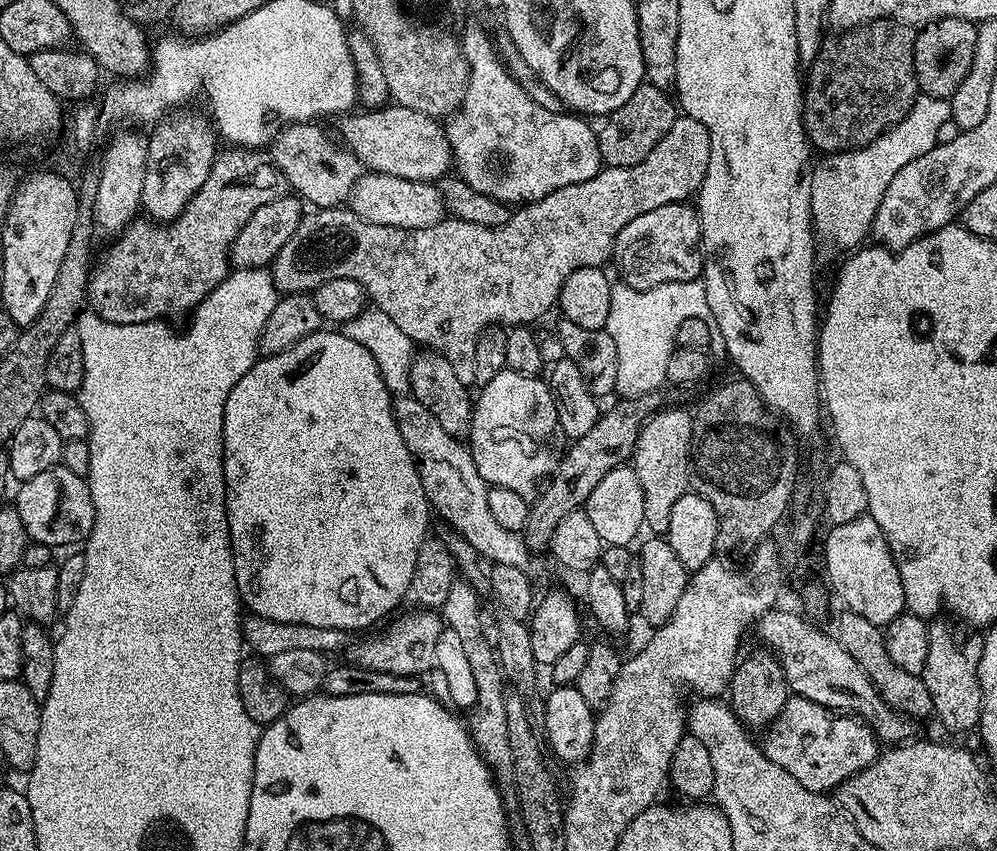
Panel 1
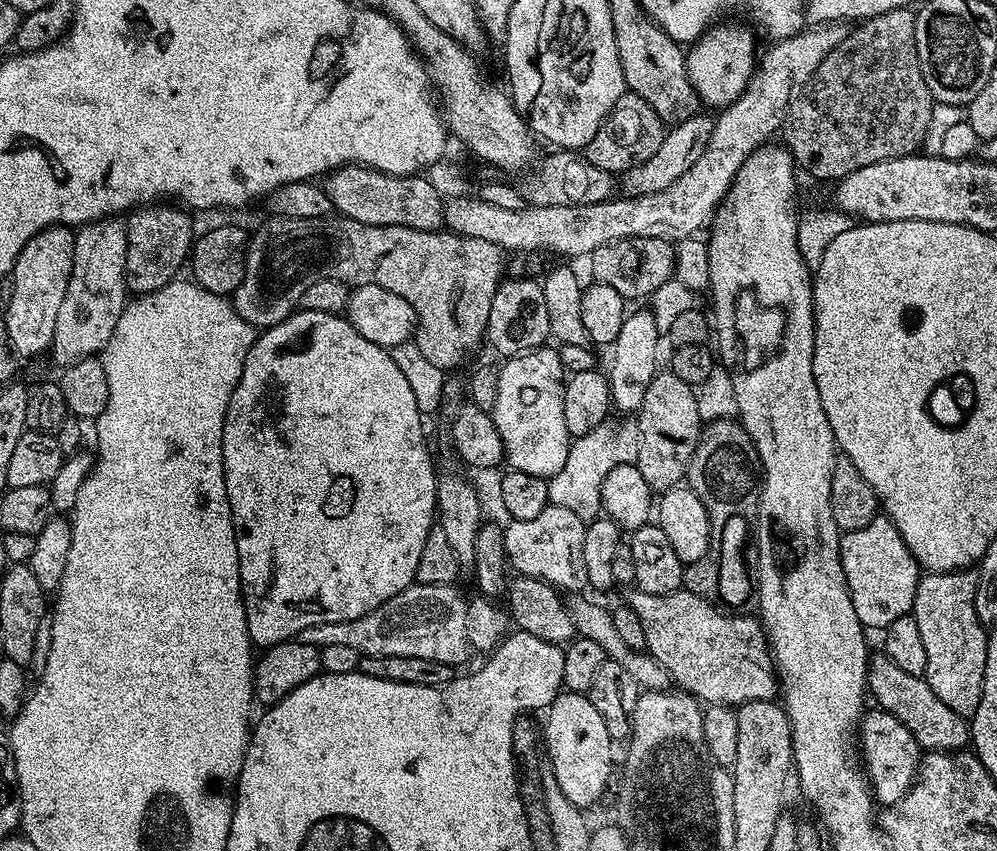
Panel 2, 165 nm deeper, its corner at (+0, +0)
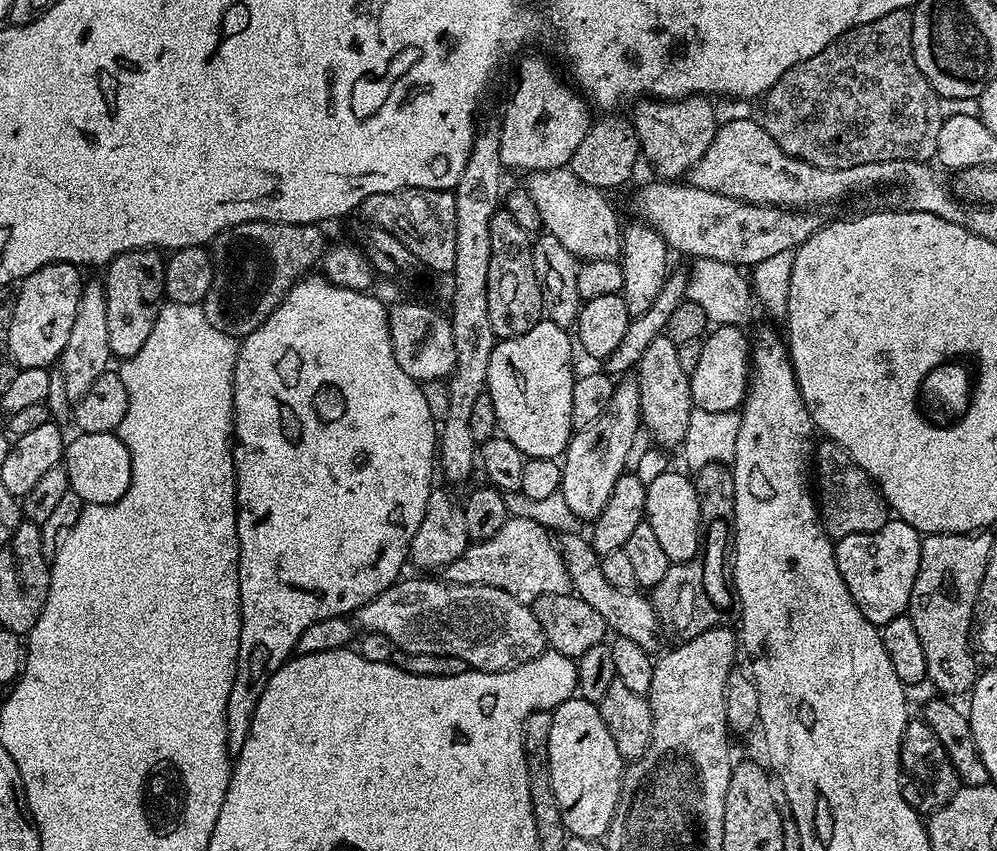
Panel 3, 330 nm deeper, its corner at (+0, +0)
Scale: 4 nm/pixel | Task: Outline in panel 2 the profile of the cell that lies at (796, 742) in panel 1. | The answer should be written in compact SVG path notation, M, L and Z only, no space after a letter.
M872 706L865 711L858 724L858 756L870 781L875 803L887 806L898 802L902 794L910 790L916 781L916 772L920 768L922 749L919 742L894 718L894 714L884 711L879 706Z

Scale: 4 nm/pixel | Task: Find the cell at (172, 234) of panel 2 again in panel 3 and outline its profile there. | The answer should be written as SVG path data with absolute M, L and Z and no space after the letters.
M150 247L118 254L106 265L105 272L108 273L102 277L102 283L106 294L106 323L113 357L131 358L138 354L138 350L142 350L143 344L150 338L150 330L154 330L154 322L165 299L165 263L165 257Z

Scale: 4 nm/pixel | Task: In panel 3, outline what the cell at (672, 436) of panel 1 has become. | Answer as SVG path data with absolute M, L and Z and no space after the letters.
M661 334L646 346L638 365L640 386L640 419L651 439L657 445L683 445L694 409L691 398L690 373L678 363L678 345L667 334Z

